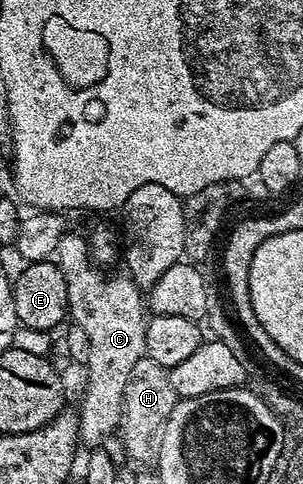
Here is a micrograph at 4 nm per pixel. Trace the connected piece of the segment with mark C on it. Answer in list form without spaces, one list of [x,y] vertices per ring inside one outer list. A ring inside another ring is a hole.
[[[72,232],[66,233],[59,238],[59,244],[55,253],[55,263],[58,264],[63,270],[63,278],[67,282],[67,302],[69,303],[69,316],[72,323],[79,330],[83,330],[83,334],[87,334],[87,346],[89,347],[89,353],[85,359],[85,393],[81,396],[81,408],[76,409],[77,413],[77,431],[79,433],[79,440],[82,445],[93,444],[89,446],[97,446],[100,440],[105,440],[109,435],[111,437],[118,431],[118,424],[120,422],[121,404],[124,402],[124,387],[127,386],[127,378],[130,377],[131,366],[134,366],[135,362],[138,362],[141,357],[145,356],[145,326],[147,323],[147,304],[143,299],[142,289],[137,287],[137,283],[134,282],[133,277],[128,274],[120,274],[121,276],[108,276],[108,271],[102,270],[100,267],[91,265],[91,253],[89,250],[89,243],[84,235],[75,236]]]

